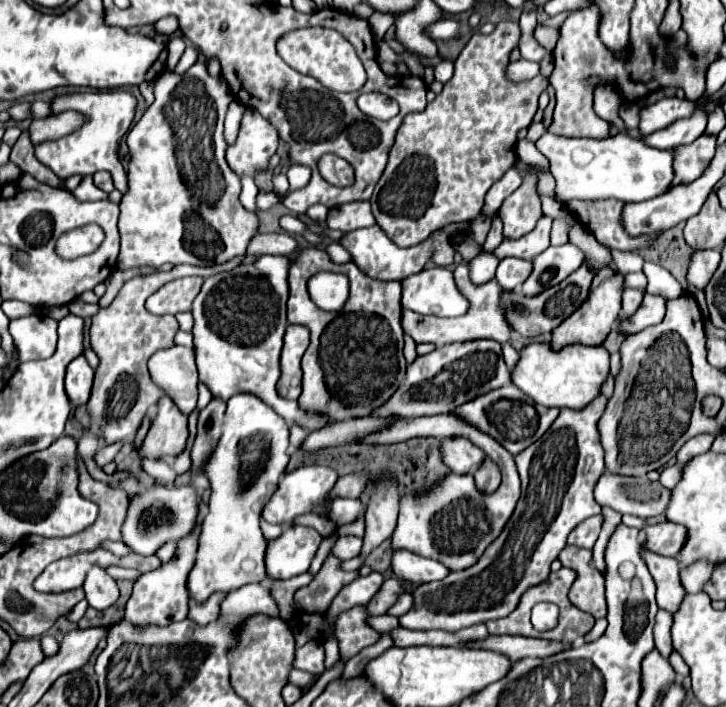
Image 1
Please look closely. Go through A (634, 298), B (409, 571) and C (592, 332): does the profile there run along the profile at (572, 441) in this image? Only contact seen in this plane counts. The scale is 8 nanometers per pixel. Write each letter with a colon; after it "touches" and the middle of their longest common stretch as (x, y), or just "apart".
A: apart
B: touches (434, 580)
C: apart

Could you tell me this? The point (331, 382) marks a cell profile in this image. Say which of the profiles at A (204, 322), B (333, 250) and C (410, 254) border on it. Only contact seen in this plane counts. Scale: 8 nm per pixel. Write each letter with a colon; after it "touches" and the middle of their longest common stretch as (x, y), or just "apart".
A: touches (288, 292)
B: touches (332, 260)
C: touches (373, 277)

